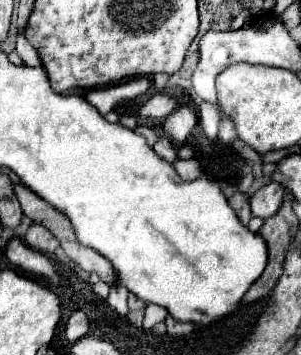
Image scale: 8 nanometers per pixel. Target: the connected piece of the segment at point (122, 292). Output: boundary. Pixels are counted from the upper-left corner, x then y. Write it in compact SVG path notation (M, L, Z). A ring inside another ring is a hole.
M115 283L115 285L111 287L111 291L109 291L109 297L107 297L107 303L109 303L119 315L123 315L123 317L125 317L127 311L129 311L129 309L127 309L127 293L129 293L129 291L127 291L125 287L121 287L121 285Z

